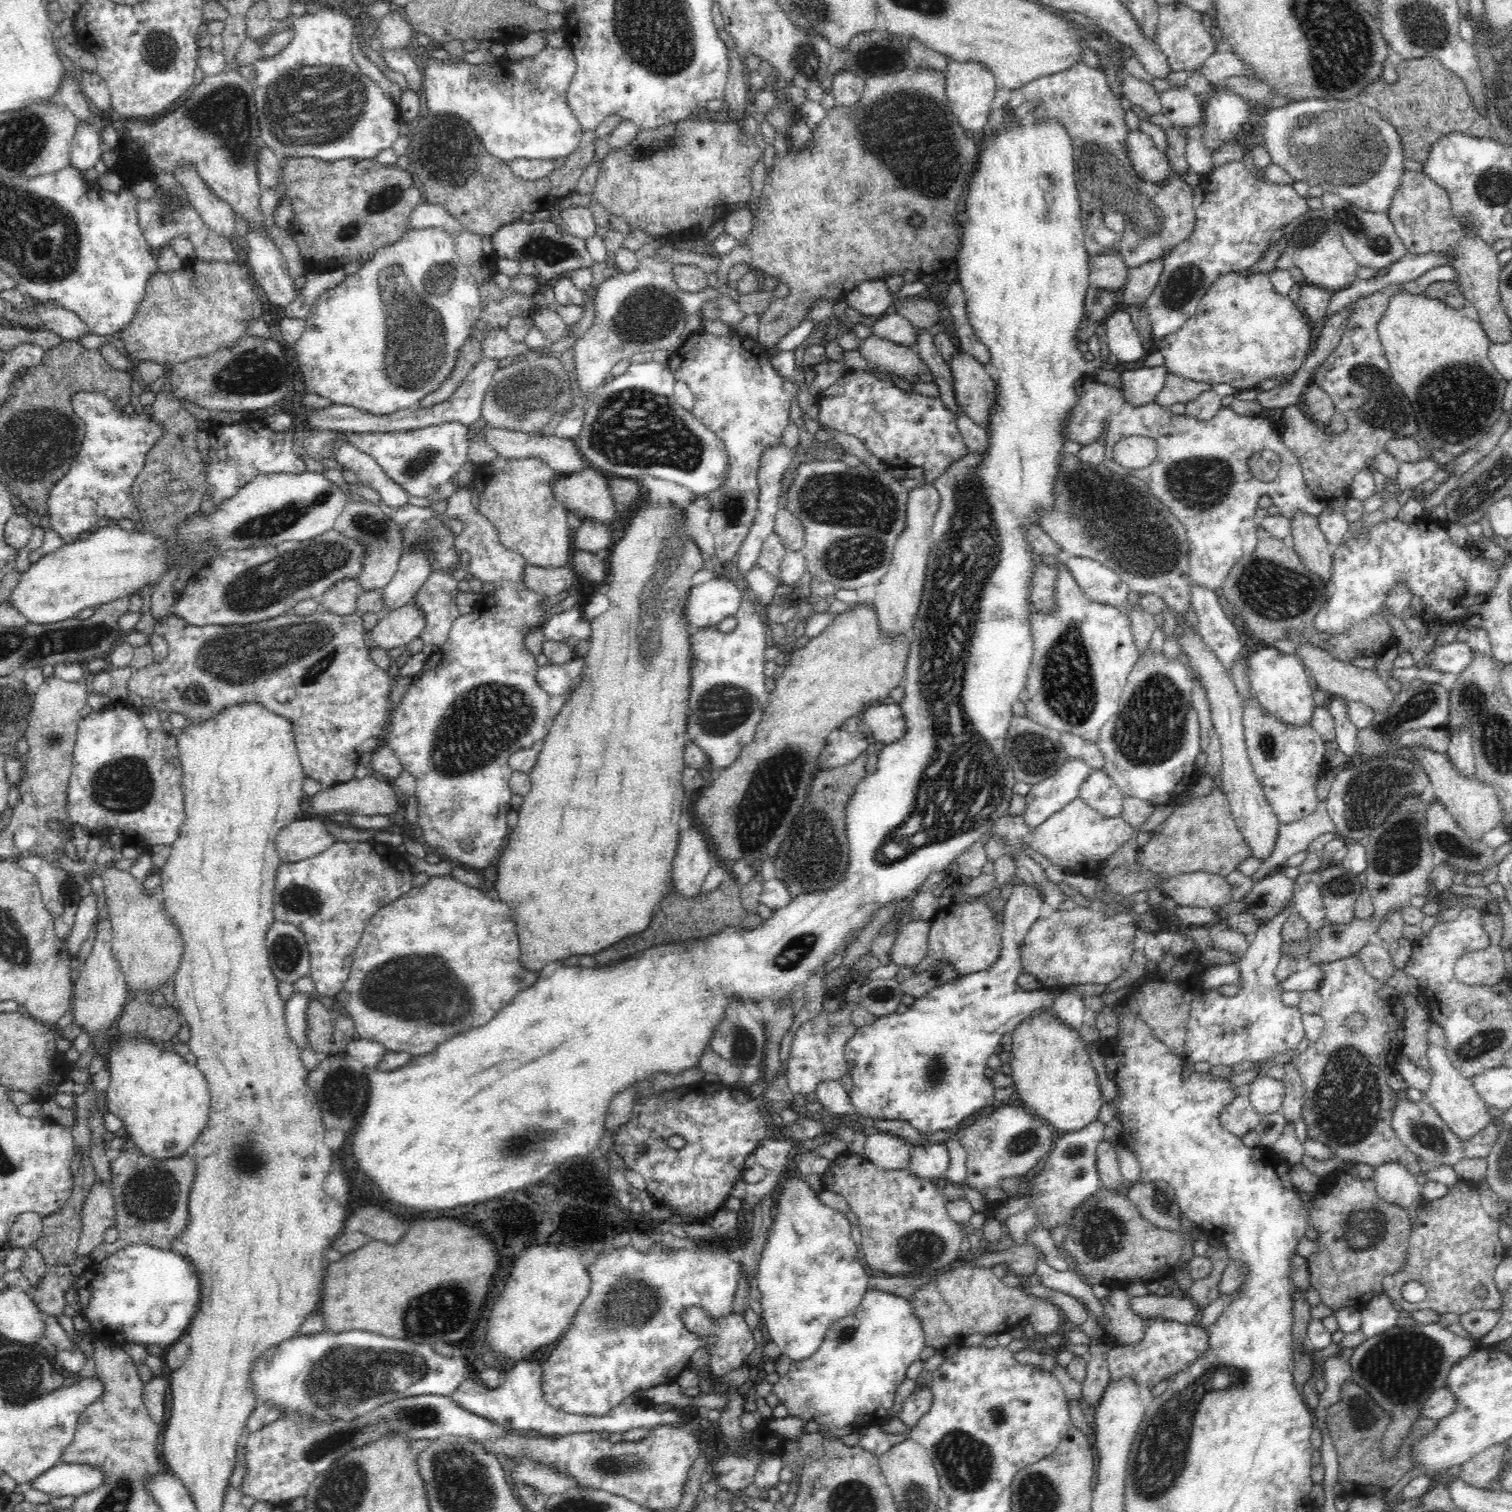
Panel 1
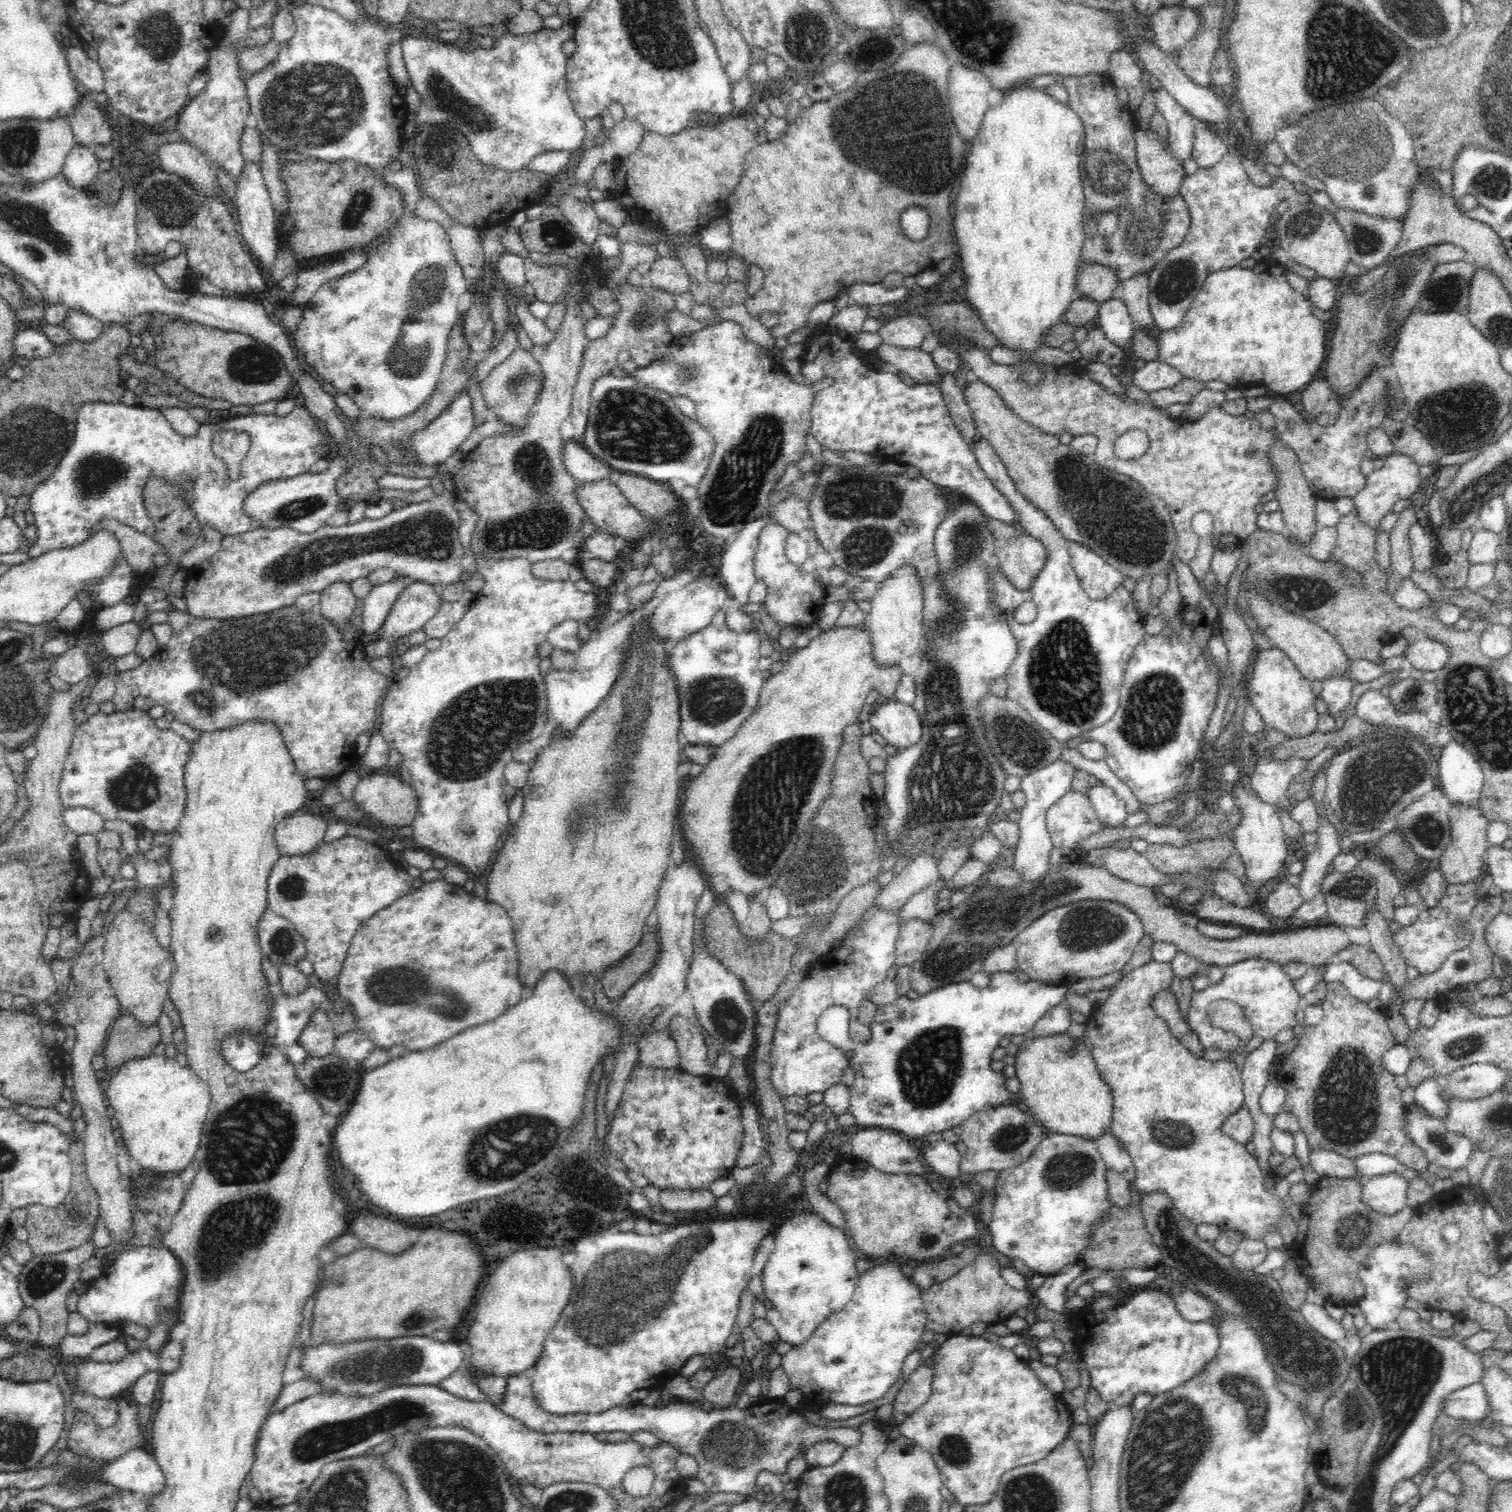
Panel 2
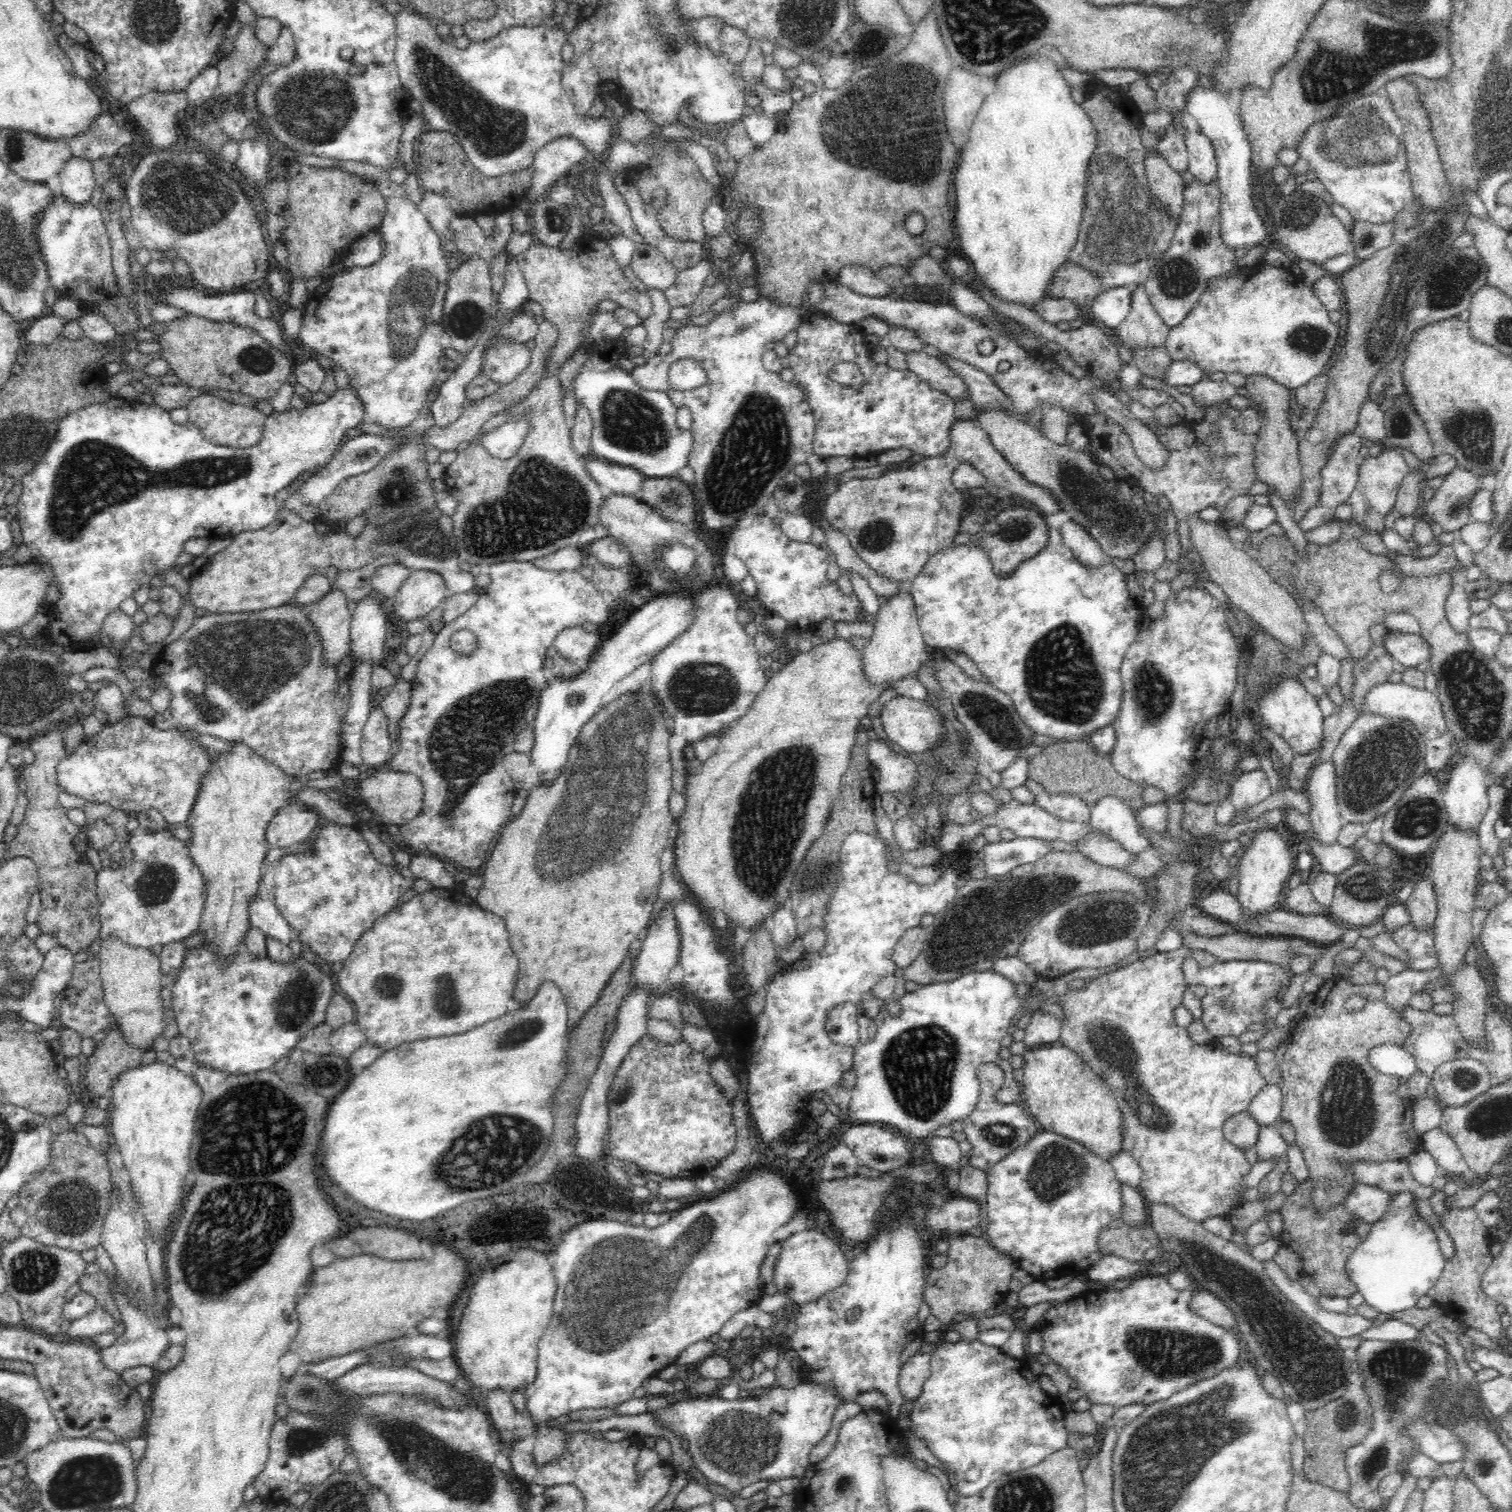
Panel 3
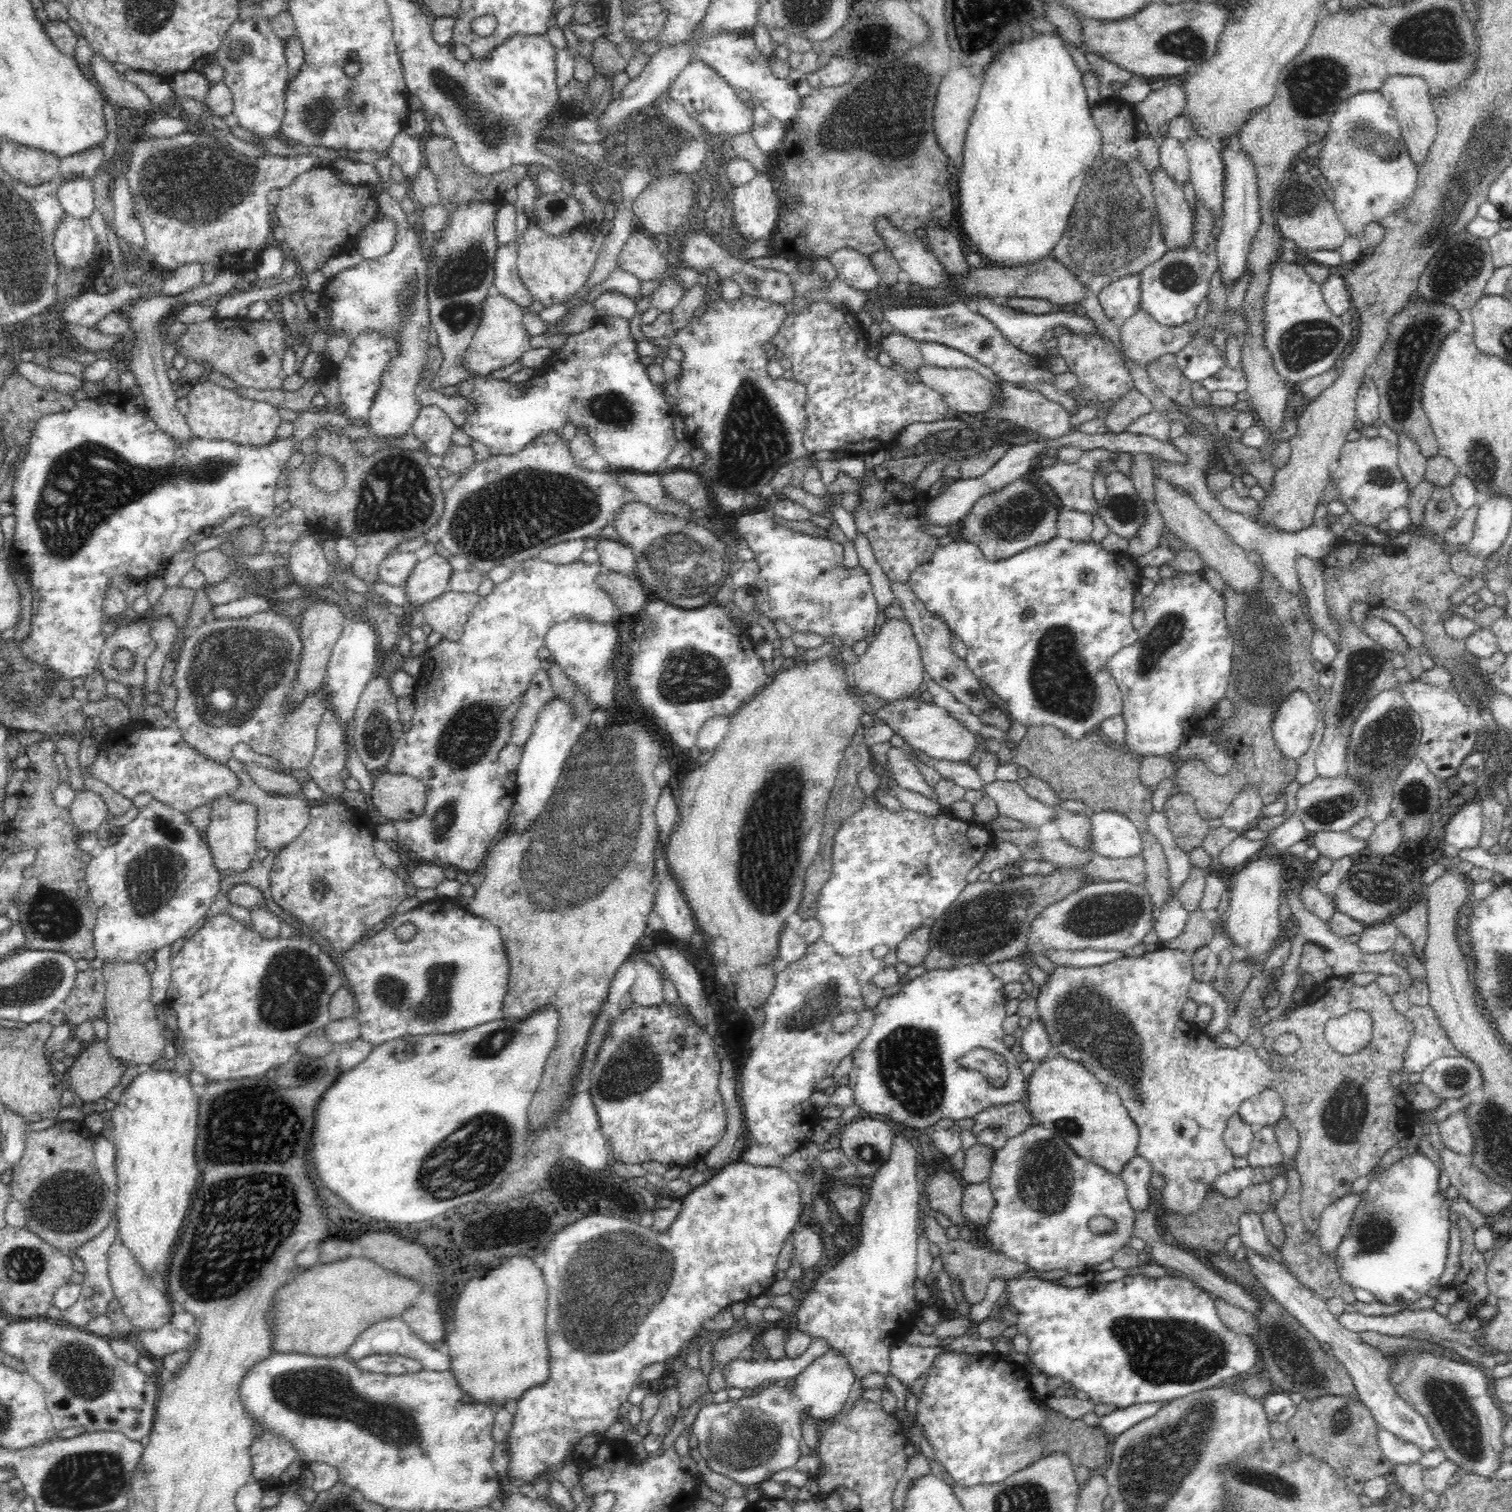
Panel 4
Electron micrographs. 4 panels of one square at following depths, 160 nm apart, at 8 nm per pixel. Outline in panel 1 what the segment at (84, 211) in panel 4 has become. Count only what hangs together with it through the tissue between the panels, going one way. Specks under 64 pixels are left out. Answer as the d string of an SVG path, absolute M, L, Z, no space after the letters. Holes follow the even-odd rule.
M79 121L76 127L70 148L70 165L82 172L94 167L105 148L96 124Z

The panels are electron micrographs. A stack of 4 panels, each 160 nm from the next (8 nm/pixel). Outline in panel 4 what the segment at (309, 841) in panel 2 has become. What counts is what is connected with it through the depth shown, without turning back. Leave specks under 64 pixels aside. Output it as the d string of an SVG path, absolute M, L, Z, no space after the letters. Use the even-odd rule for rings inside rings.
M233 756L230 757L226 764L230 770L237 774L241 779L241 784L238 788L234 789L232 799L236 801L237 807L256 805L258 828L256 828L256 842L259 848L267 848L268 850L276 851L286 846L287 843L292 842L294 838L298 838L298 834L308 826L310 818L311 804L302 796L290 795L272 795L262 790L255 782L254 779L244 770L244 763L236 760Z

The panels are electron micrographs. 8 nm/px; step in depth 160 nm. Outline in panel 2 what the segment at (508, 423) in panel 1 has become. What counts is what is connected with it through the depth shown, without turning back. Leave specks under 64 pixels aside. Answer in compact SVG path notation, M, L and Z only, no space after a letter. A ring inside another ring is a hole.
M518 347L504 362L494 366L494 370L488 372L480 383L489 412L494 412L499 420L505 420L510 425L522 422L522 418L530 414L530 406L542 389L542 376L542 367L532 351Z

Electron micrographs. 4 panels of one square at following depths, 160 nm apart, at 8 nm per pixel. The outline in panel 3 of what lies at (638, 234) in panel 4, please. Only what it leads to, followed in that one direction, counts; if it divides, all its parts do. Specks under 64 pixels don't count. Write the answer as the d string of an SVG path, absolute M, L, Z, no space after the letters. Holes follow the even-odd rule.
M648 243L635 248L630 260L634 274L649 289L666 290L676 282L678 269L655 246Z

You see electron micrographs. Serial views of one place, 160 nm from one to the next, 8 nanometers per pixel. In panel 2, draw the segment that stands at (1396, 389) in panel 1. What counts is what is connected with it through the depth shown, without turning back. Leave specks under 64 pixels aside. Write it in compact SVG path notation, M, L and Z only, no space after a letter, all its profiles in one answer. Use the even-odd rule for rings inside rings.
M1381 366L1374 367L1373 372L1357 386L1357 389L1354 389L1353 393L1350 393L1349 397L1341 402L1339 417L1332 426L1320 426L1320 424L1304 418L1294 408L1294 404L1284 398L1276 398L1270 404L1268 410L1276 417L1275 435L1282 440L1282 443L1286 443L1286 447L1296 453L1296 457L1300 462L1300 470L1302 470L1317 500L1323 499L1334 502L1341 498L1353 498L1366 486L1367 477L1364 477L1360 471L1360 462L1363 462L1364 458L1369 455L1366 438L1371 429L1385 428L1388 422L1391 421L1388 416L1394 412L1394 405L1392 405L1394 404L1394 397L1388 393L1386 386L1388 386L1388 380L1382 376Z

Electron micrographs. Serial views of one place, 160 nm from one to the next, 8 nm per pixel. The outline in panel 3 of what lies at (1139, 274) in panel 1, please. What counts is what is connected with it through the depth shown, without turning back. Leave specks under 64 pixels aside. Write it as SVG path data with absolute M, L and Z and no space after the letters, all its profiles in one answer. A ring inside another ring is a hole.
M1140 283L1132 287L1130 312L1116 329L1114 338L1132 349L1163 348L1170 329L1154 310L1144 284Z

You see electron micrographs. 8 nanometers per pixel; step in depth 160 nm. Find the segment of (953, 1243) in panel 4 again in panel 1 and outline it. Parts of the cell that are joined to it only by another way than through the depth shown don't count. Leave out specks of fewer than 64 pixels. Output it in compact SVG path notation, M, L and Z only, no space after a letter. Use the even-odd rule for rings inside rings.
M970 1264L958 1265L956 1269L945 1269L936 1273L933 1281L928 1281L920 1286L909 1299L913 1305L913 1313L921 1319L921 1325L925 1334L925 1346L932 1346L937 1351L950 1344L958 1344L964 1341L970 1334L993 1335L1001 1332L1012 1331L1020 1326L1026 1319L1038 1334L1049 1335L1064 1331L1062 1310L1046 1299L1036 1297L1028 1291L1020 1288L1008 1287L992 1273L992 1269L986 1267L972 1267Z

